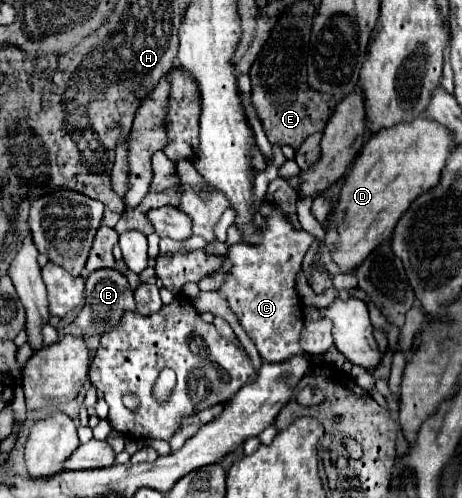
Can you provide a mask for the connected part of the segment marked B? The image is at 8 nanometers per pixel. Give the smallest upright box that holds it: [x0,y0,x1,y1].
[59,268,135,338]

